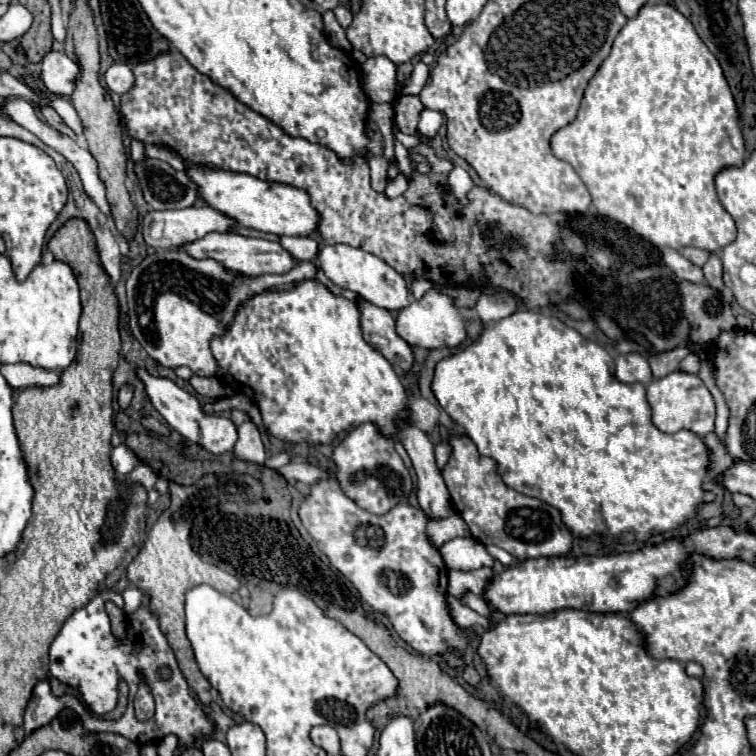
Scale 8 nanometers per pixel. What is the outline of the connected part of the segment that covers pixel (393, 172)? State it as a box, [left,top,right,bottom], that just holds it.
[370,103,398,179]

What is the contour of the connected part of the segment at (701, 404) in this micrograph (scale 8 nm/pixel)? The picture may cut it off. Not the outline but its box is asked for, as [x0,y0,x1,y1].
[648,371,716,437]

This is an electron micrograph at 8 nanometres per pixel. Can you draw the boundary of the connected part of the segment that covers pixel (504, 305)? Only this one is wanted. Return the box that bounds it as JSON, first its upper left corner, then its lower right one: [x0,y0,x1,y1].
[474,293,518,323]

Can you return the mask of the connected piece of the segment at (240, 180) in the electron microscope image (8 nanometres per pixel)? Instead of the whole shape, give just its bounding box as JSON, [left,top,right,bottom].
[186,165,318,235]

